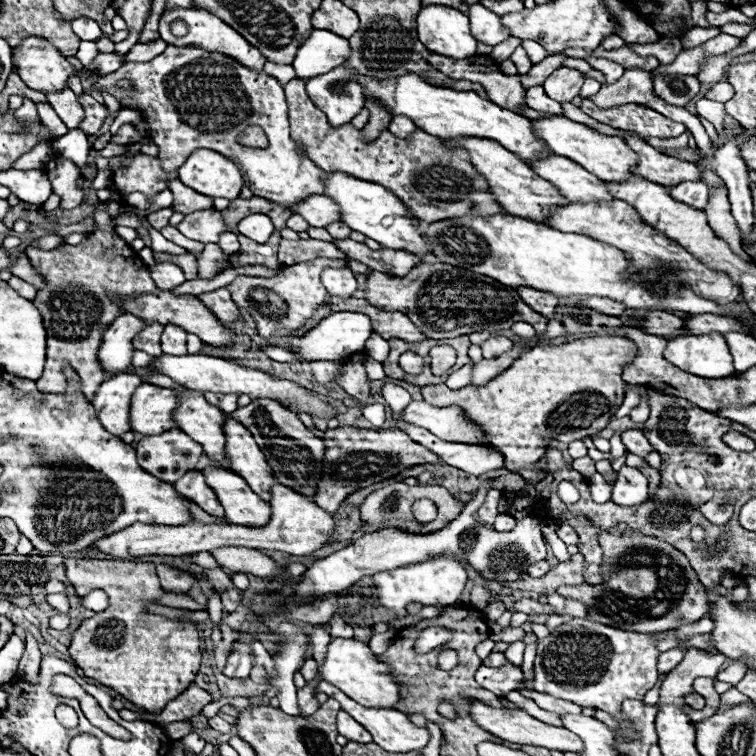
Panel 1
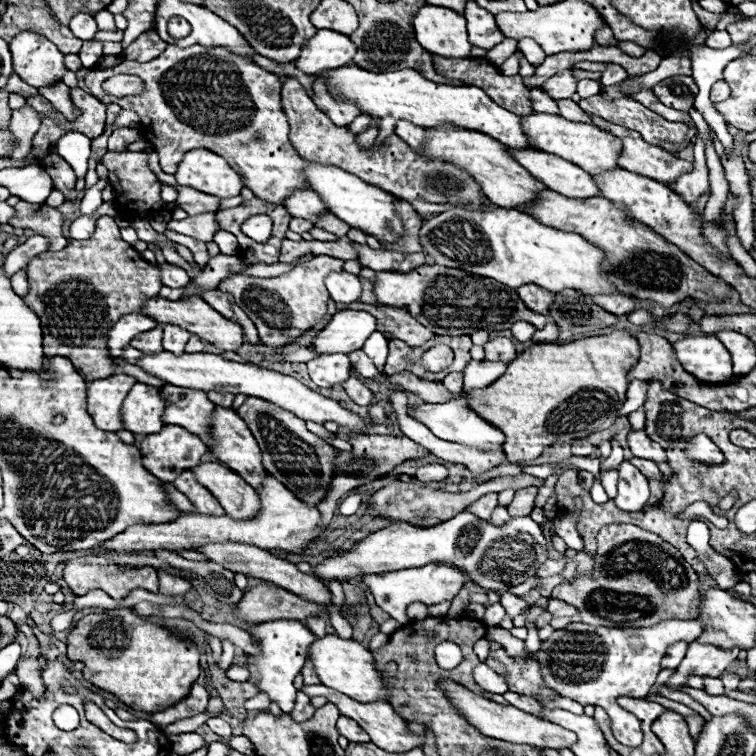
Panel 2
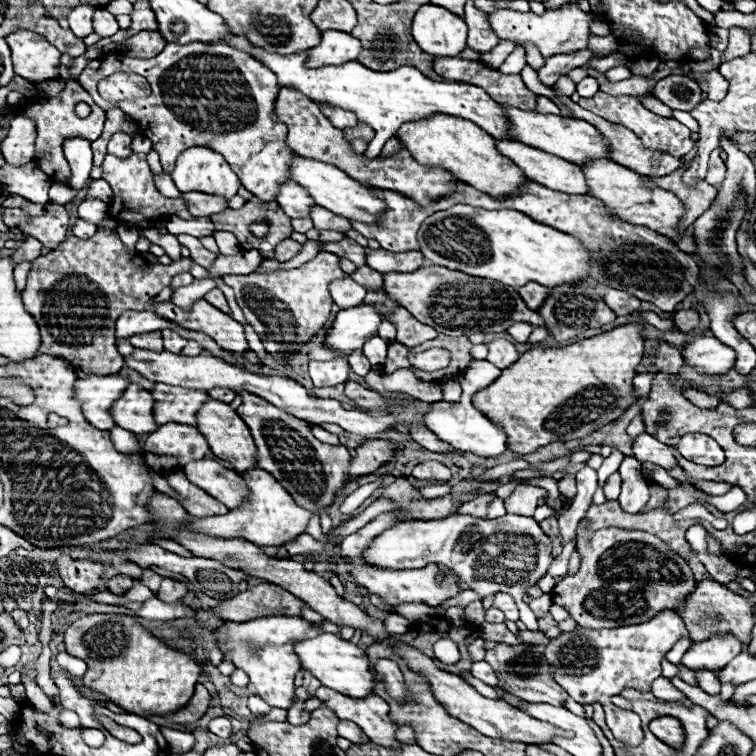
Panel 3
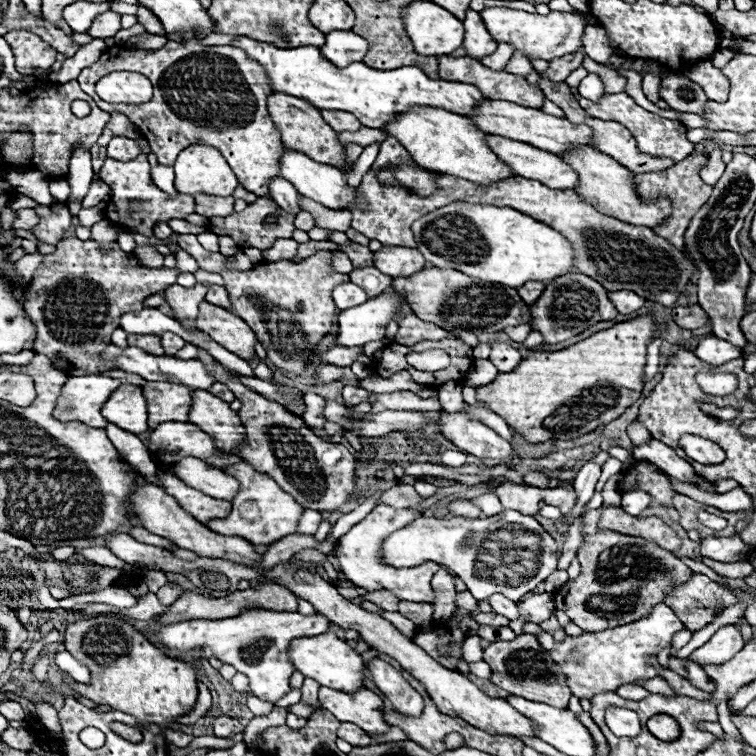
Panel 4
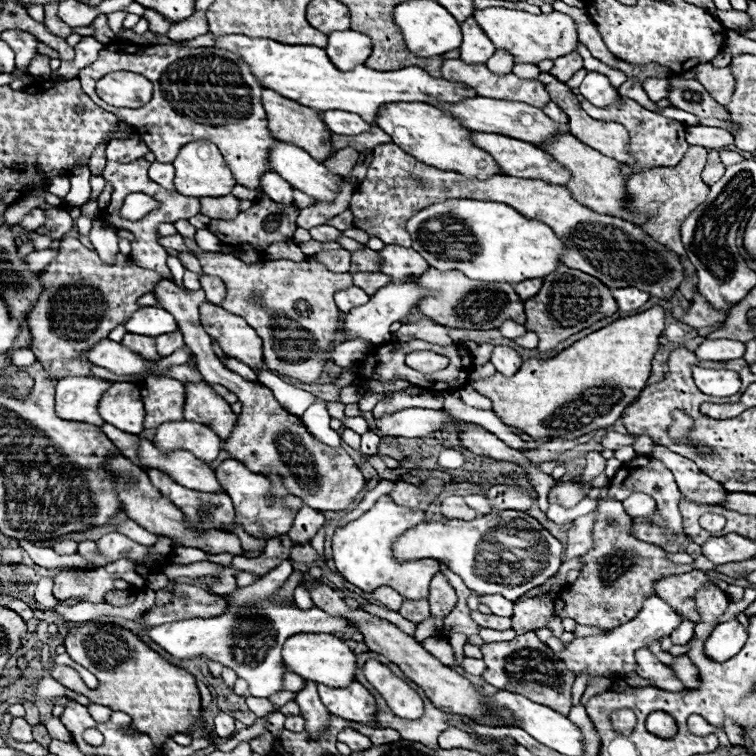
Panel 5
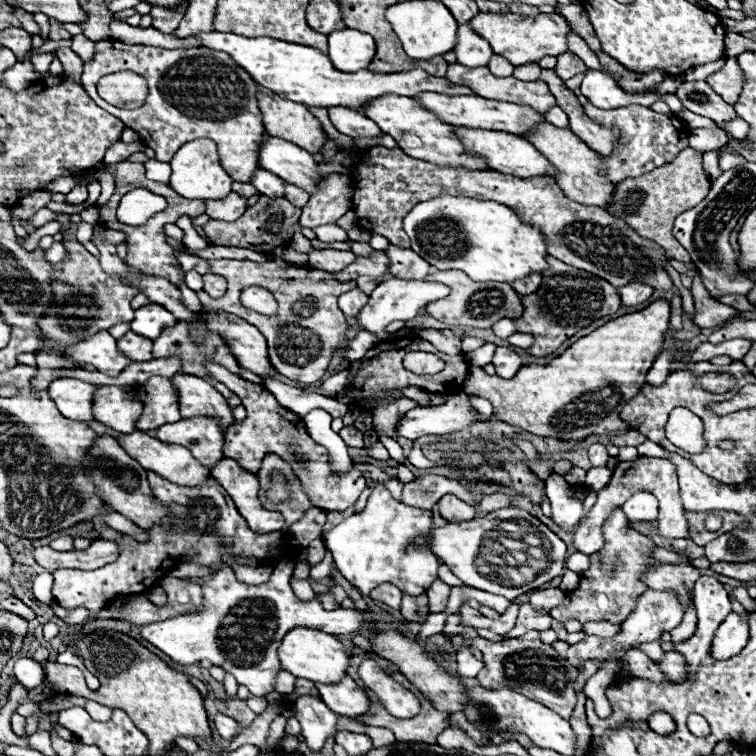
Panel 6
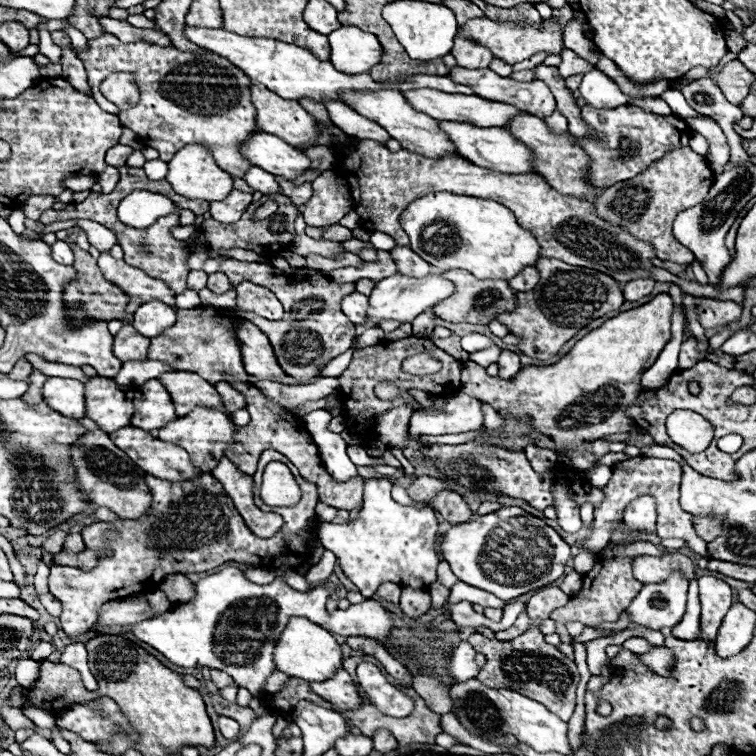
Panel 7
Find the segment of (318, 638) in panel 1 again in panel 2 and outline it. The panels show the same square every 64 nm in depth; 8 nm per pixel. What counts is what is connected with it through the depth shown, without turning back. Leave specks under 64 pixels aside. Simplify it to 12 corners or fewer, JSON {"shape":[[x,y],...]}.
{"shape":[[308,618],[306,628],[316,638],[326,636],[326,618]]}

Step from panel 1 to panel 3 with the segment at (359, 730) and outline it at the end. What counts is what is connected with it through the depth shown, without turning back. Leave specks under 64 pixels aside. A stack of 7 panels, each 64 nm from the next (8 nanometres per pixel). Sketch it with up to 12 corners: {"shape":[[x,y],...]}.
{"shape":[[350,720],[338,722],[338,736],[352,744],[368,742],[360,726]]}

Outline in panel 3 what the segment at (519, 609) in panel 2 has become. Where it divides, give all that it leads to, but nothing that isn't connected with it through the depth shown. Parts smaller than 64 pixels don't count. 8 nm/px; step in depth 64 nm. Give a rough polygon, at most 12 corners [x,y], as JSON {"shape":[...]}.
{"shape":[[498,592],[494,606],[508,620],[518,620],[518,606],[510,594]]}

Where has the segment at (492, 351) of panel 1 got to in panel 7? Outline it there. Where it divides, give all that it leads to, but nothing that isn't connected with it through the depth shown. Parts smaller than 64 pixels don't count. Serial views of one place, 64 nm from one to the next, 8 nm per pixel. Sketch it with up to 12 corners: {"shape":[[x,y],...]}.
{"shape":[[500,352],[498,376],[514,378],[522,368],[518,354]]}

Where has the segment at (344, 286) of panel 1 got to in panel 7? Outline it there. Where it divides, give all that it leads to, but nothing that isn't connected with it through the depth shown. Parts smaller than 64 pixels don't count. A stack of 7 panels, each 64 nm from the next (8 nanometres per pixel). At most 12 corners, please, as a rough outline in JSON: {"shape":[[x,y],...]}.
{"shape":[[368,296],[342,298],[342,312],[356,324],[366,322]]}

